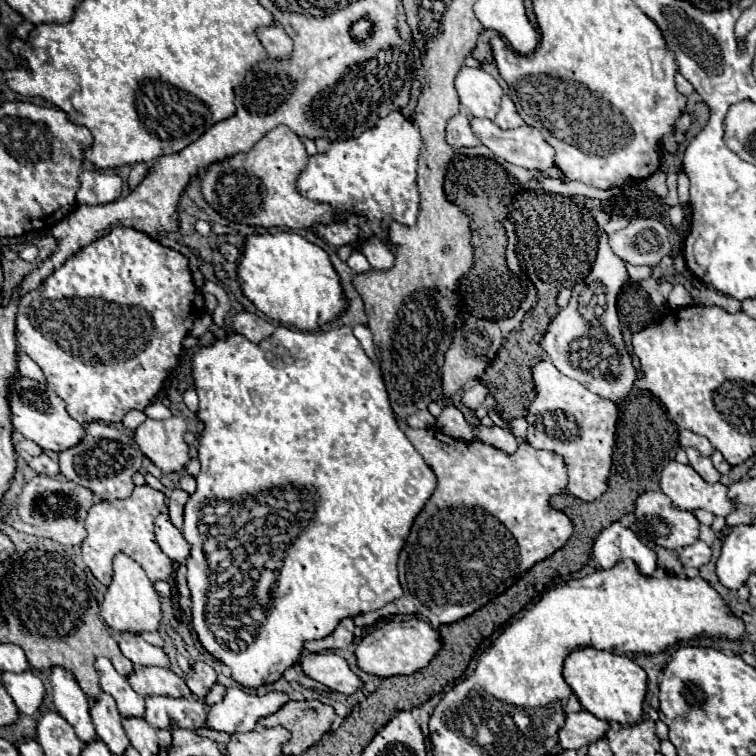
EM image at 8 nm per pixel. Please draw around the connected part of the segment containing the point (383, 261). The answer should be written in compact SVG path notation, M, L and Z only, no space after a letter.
M368 240L368 244L362 248L362 254L368 258L374 270L388 270L394 264L390 248L386 244L380 244L380 240Z

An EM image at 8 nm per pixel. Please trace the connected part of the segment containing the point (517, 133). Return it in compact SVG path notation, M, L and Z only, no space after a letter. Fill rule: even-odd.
M472 118L472 128L484 146L510 164L532 172L546 172L554 166L554 148L544 140L538 128L520 126L516 130L502 130L492 120L478 118Z

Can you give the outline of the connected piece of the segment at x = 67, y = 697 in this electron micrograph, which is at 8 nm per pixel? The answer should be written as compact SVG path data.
M64 668L50 670L50 684L54 688L54 706L60 716L74 728L78 738L86 744L96 740L96 730L90 718L90 702L86 694L80 690L74 674Z

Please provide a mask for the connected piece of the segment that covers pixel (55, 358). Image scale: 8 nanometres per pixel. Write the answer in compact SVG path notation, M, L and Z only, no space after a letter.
M118 226L114 228L110 234L94 240L92 244L80 248L74 256L70 256L58 270L54 270L34 292L28 292L26 296L22 296L20 304L18 304L18 318L16 318L16 338L18 338L18 346L22 352L26 352L44 372L48 386L68 404L68 414L86 424L86 422L122 422L124 414L128 410L144 410L152 398L162 390L164 380L168 378L168 374L176 368L180 354L182 354L182 340L188 336L188 332L192 330L194 322L200 318L204 308L204 296L200 292L200 288L194 284L192 272L188 268L188 258L184 258L180 252L162 246L160 242L152 240L146 232L140 232L136 228L128 228L128 226Z

